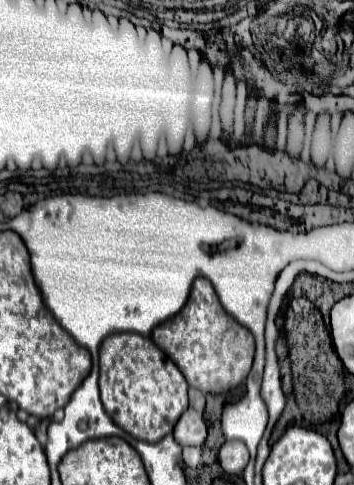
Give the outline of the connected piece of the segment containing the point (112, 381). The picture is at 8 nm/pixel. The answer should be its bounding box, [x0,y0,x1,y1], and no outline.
[100,332,188,442]

